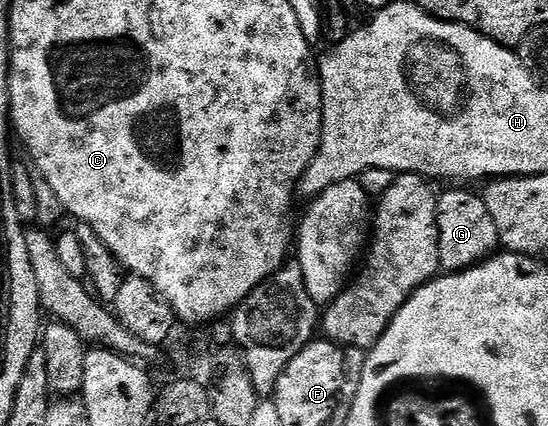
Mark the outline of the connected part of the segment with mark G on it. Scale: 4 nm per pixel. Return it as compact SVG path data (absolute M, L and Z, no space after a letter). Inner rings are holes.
M453 187L450 193L441 193L437 198L437 230L439 231L439 263L445 273L461 273L473 265L488 261L498 252L501 240L499 231L495 231L495 219L491 219L491 211L487 211L484 196L468 193L468 188Z

